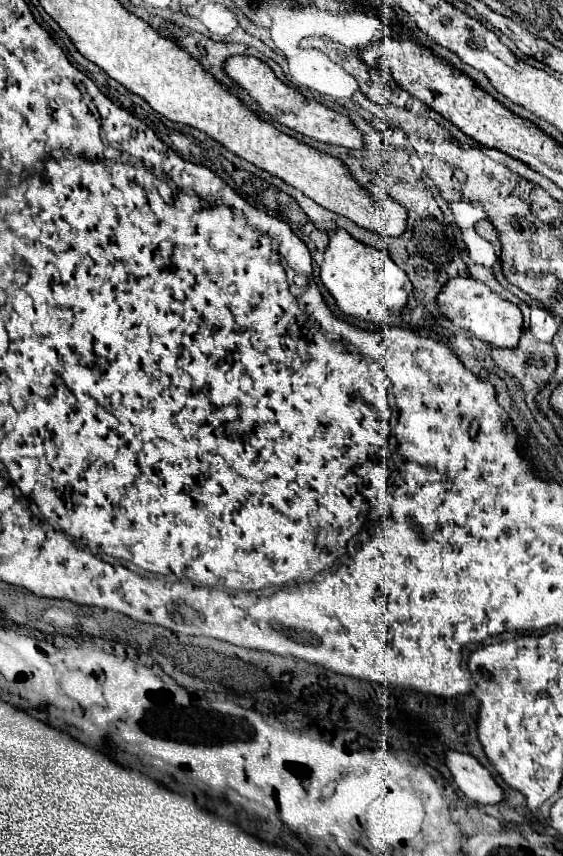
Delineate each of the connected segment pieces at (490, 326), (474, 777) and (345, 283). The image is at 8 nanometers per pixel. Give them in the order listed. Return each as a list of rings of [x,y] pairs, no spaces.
[[[455,277],[449,279],[443,291],[437,295],[437,303],[441,311],[459,327],[471,331],[481,341],[491,347],[513,347],[521,339],[523,329],[523,313],[517,305],[501,299],[495,291],[491,291],[485,283],[473,277]]]
[[[447,751],[447,767],[457,787],[473,801],[481,805],[497,805],[505,801],[505,791],[495,783],[491,773],[469,753]]]
[[[337,229],[329,239],[325,259],[321,263],[321,279],[343,315],[353,315],[383,325],[401,315],[401,309],[413,289],[409,277],[395,265],[389,253],[353,239],[345,229]]]

